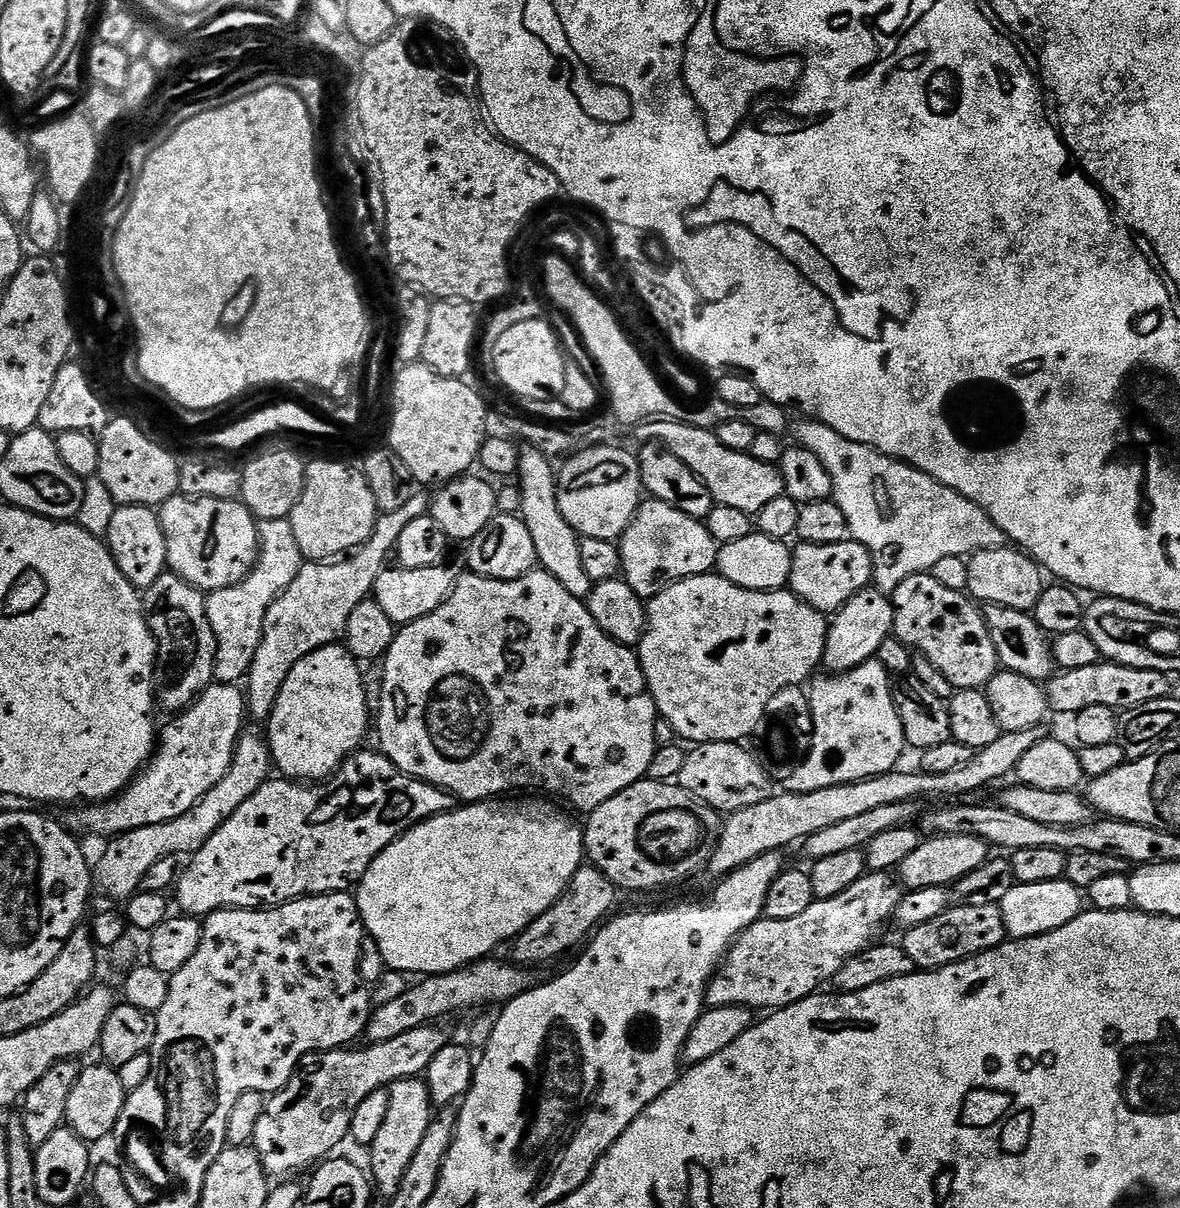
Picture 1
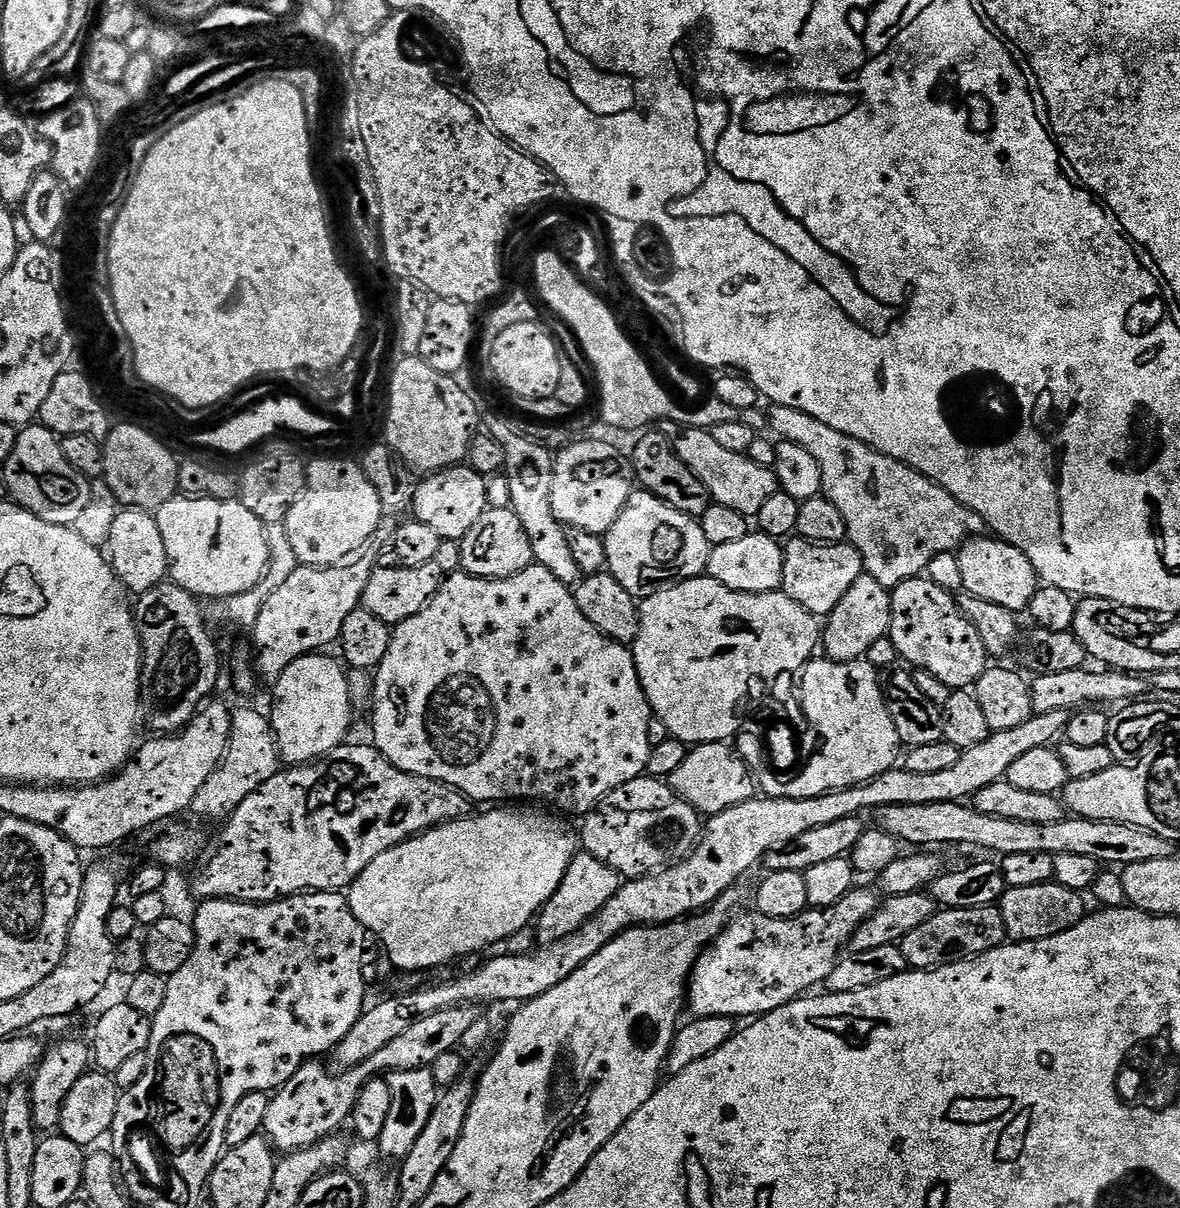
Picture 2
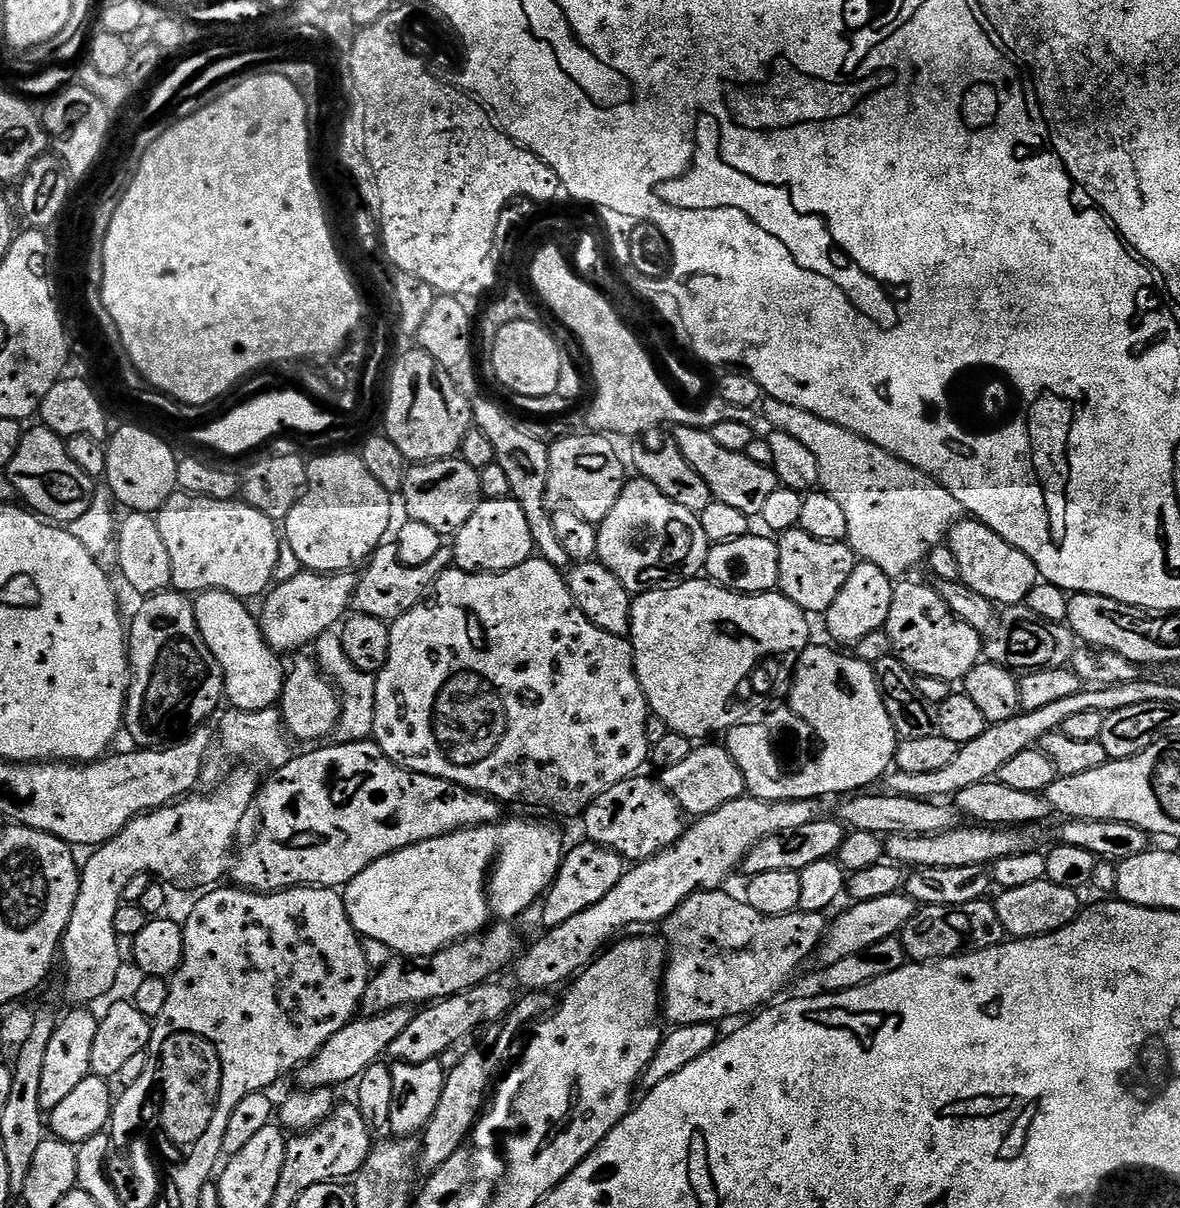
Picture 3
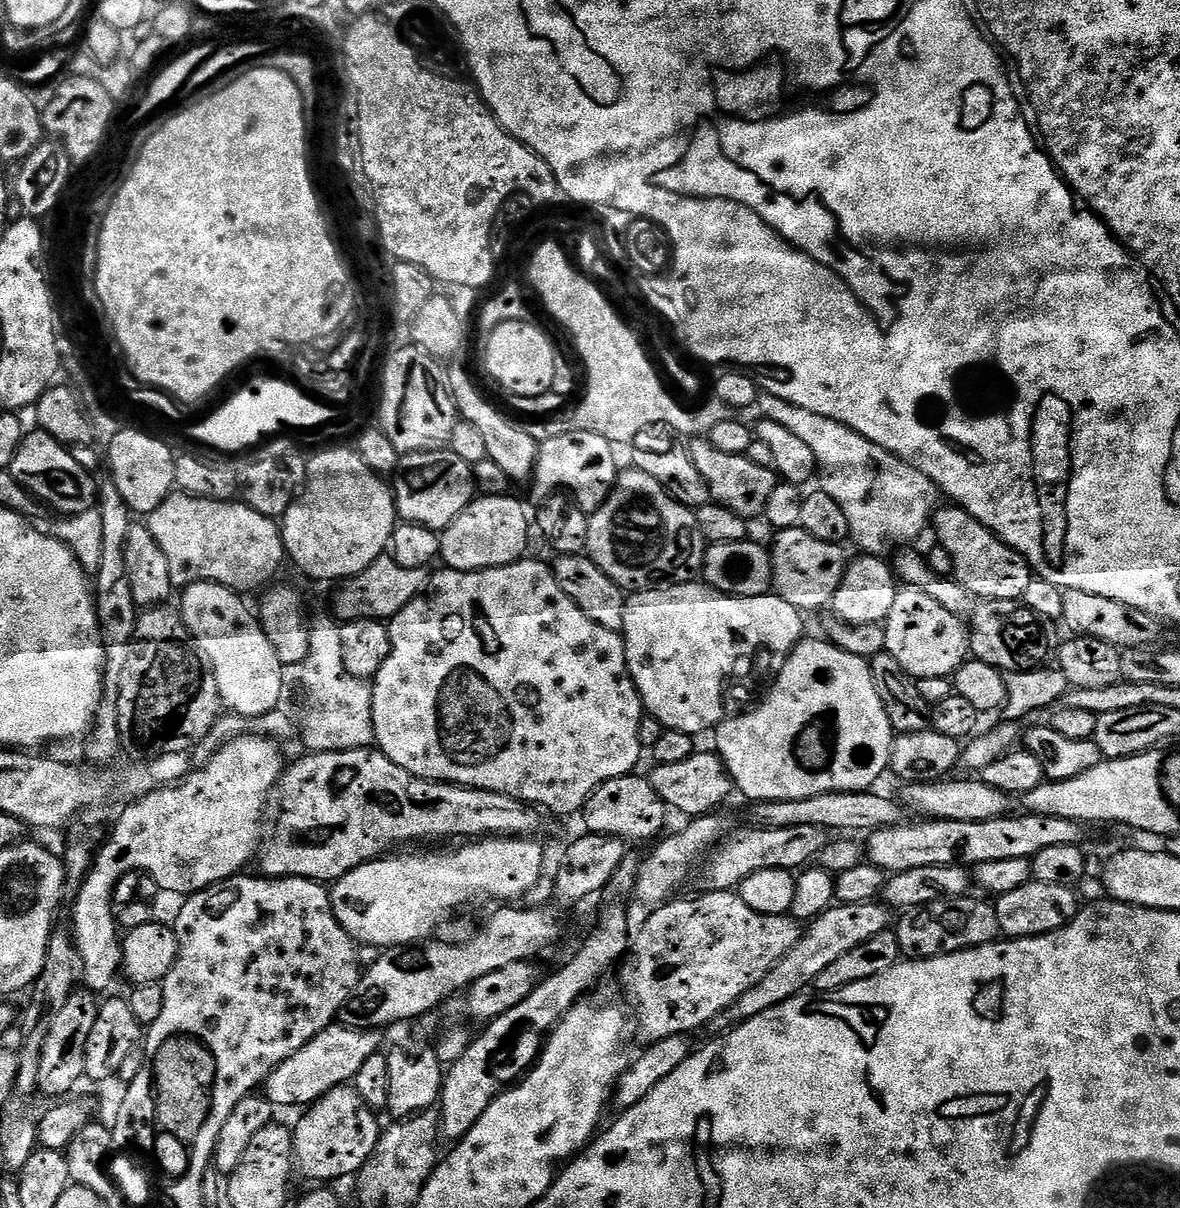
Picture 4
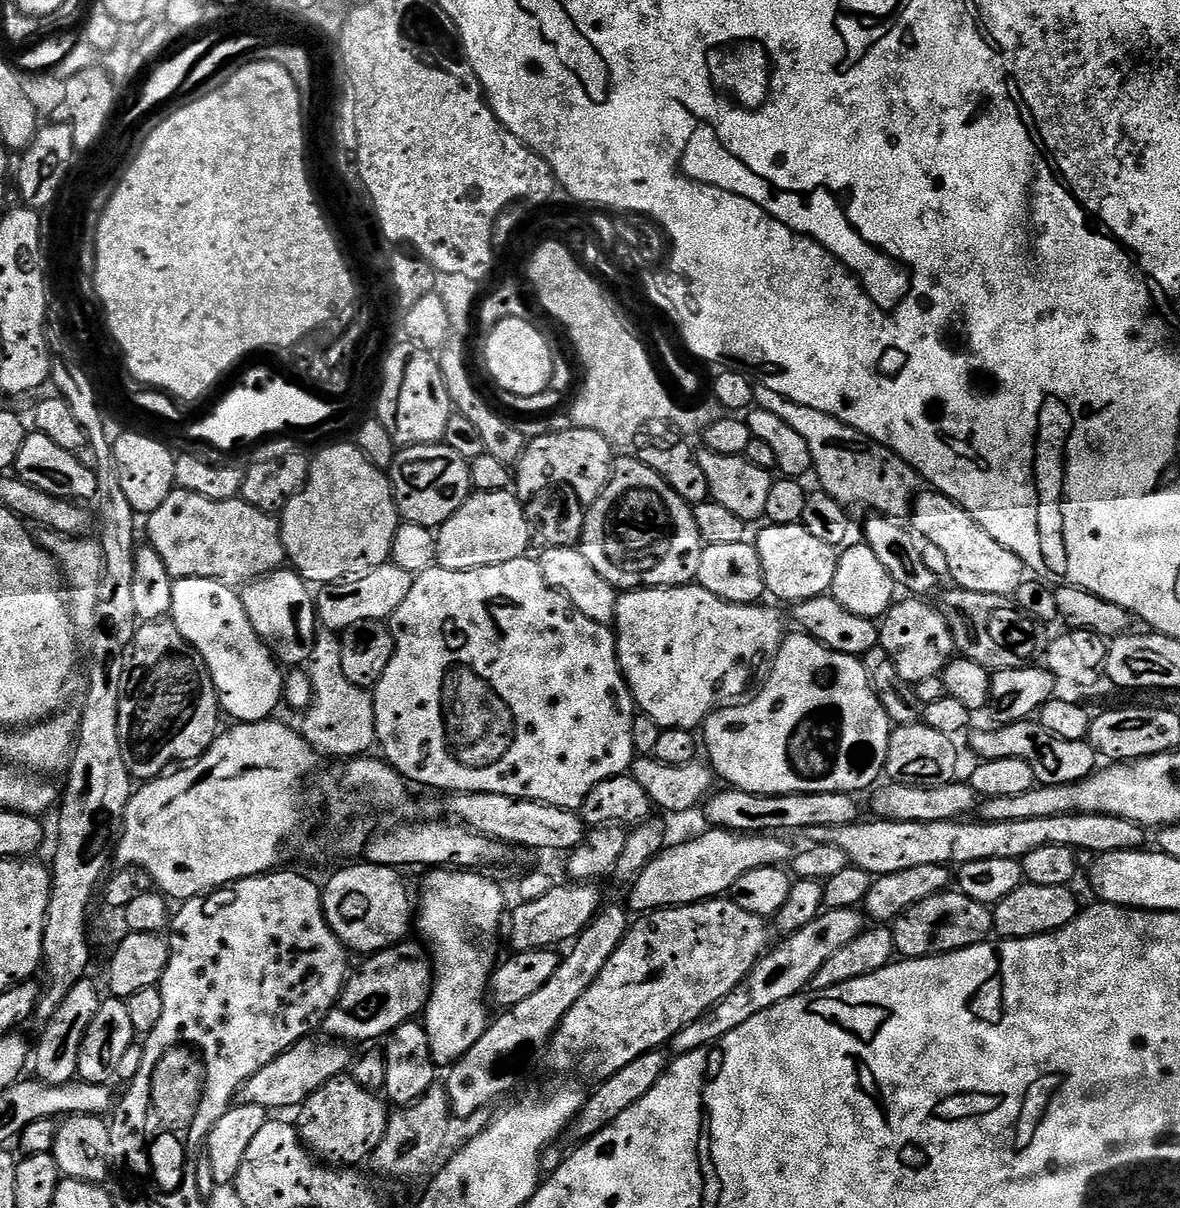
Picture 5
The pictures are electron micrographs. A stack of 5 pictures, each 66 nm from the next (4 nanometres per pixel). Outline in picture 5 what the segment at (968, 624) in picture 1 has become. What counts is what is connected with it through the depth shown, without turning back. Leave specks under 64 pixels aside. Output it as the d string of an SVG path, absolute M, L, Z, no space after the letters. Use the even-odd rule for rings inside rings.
M904 598L893 603L884 613L880 624L879 647L890 654L894 666L898 666L898 674L905 685L914 686L926 678L934 678L943 673L944 667L954 656L952 631L939 607L932 608L920 598Z

